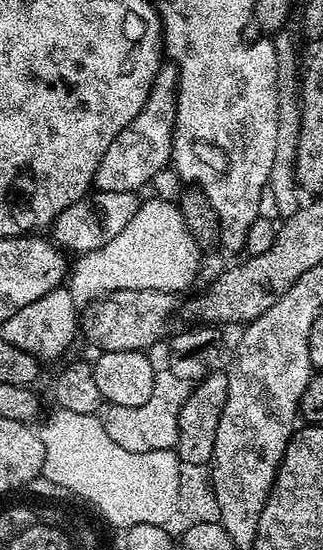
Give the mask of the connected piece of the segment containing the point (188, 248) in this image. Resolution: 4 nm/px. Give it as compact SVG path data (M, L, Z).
M144 199L137 214L133 214L129 226L125 226L125 230L121 230L117 238L109 238L105 246L92 252L84 252L76 260L79 261L76 264L74 261L69 268L69 291L76 309L82 310L108 292L117 290L161 290L182 294L191 283L196 283L201 267L201 249L185 226L185 218L181 218L178 203Z

